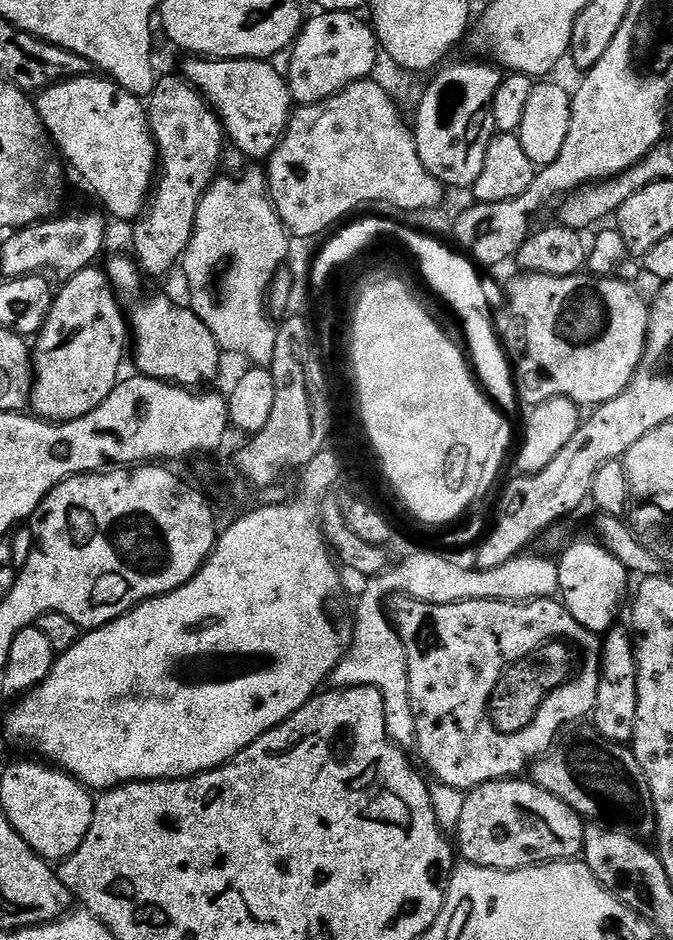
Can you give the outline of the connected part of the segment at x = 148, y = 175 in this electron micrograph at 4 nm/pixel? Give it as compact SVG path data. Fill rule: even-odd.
M93 74L62 80L45 88L35 97L34 103L58 152L60 147L59 155L65 161L68 159L73 170L92 187L93 194L104 203L103 211L109 217L112 215L127 222L135 221L144 211L146 197L158 172L156 144L152 141L148 113L141 97L132 96L126 89L119 88L113 80Z

